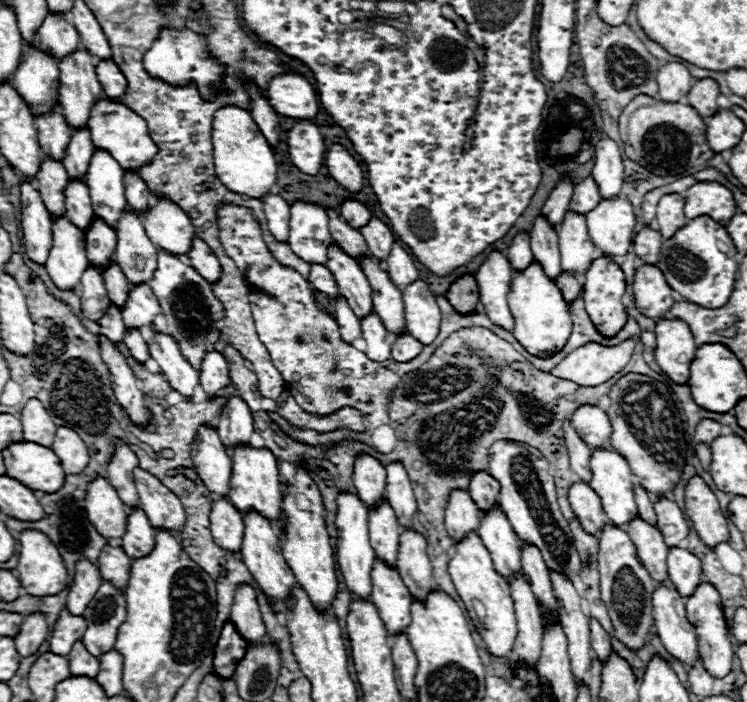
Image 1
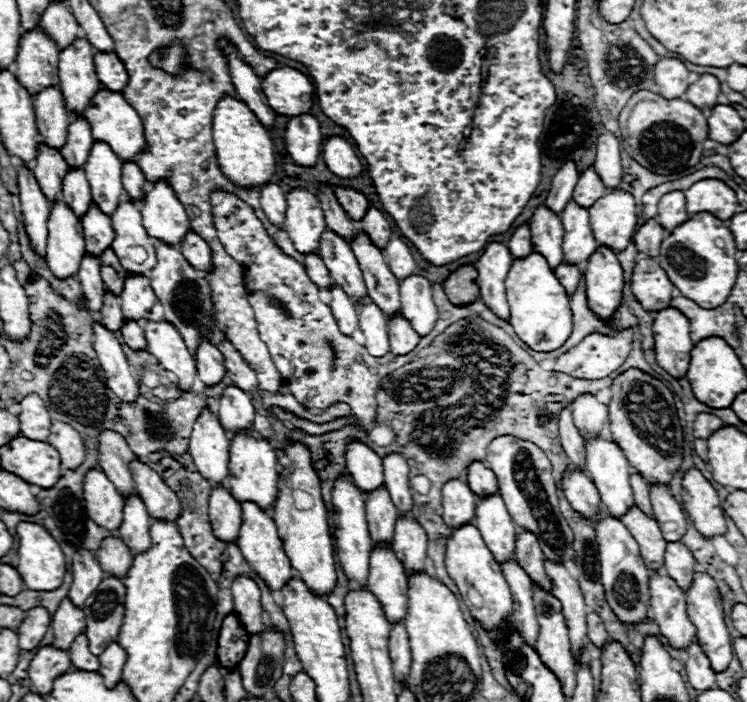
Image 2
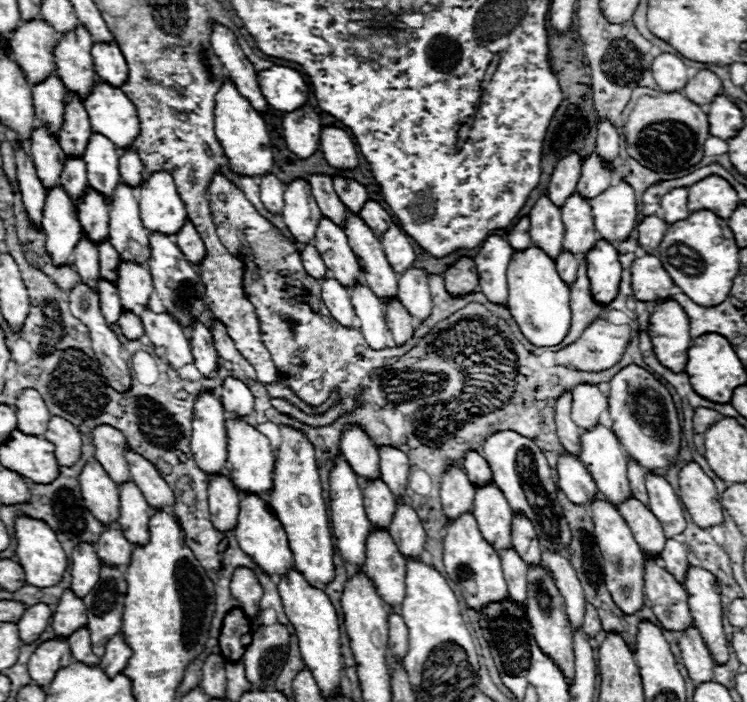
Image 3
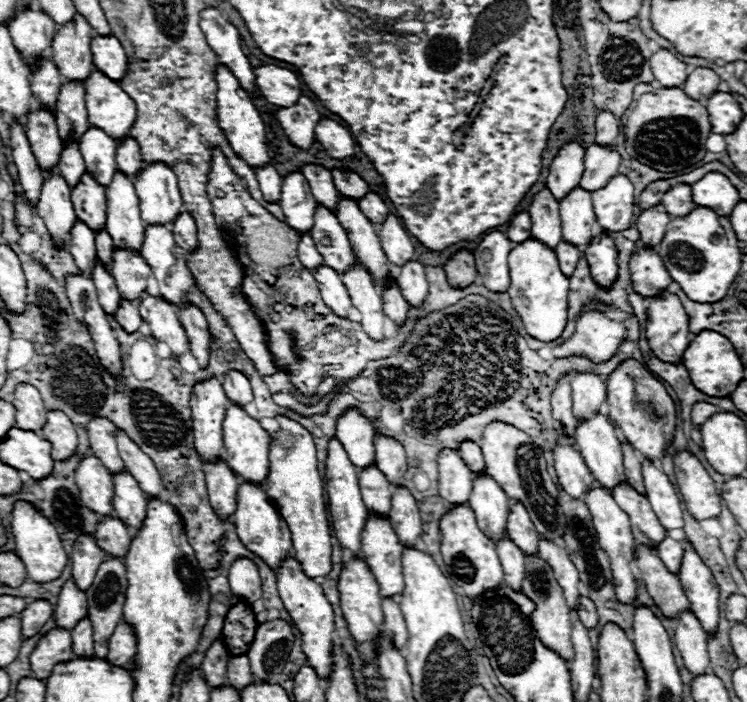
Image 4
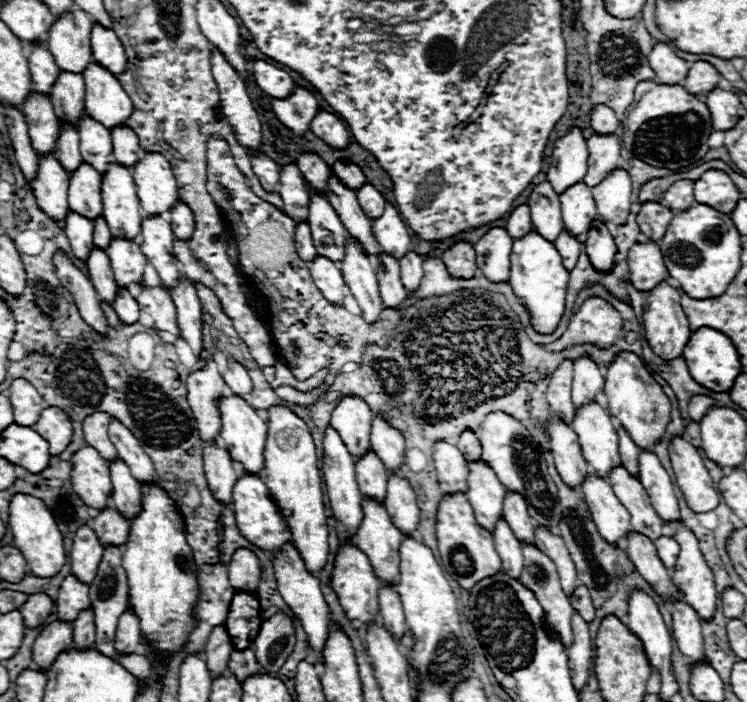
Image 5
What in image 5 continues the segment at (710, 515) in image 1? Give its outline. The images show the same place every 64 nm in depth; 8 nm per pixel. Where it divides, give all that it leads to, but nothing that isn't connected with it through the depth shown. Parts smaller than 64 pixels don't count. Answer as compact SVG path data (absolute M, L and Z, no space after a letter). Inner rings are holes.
M674 436L668 446L676 484L680 486L690 510L708 512L718 506L718 490L704 466L698 448L684 436Z

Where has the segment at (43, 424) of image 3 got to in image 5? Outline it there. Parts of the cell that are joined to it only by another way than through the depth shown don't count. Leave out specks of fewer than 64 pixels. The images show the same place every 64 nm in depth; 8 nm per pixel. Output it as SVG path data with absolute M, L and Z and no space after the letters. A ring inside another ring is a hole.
M24 378L12 380L8 388L8 398L14 408L14 422L20 426L32 426L46 406L38 390Z

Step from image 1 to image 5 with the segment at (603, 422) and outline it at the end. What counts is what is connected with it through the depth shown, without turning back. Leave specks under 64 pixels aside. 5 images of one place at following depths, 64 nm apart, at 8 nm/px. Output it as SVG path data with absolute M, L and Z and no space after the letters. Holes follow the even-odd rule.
M580 356L574 362L574 380L572 380L572 400L582 406L588 400L594 400L598 390L604 388L604 370L590 356Z

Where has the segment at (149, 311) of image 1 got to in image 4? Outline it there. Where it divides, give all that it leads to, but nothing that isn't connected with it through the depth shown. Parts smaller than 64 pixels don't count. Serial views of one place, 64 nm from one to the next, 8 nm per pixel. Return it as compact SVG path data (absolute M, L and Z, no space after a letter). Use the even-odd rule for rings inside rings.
M114 248L110 272L116 280L120 296L138 302L146 290L146 280L150 266L142 260L138 252L128 252L124 248Z

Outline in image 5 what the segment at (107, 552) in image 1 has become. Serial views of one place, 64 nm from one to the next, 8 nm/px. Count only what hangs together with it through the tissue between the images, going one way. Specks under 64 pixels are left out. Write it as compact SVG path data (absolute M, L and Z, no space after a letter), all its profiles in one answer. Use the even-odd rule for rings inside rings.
M112 506L104 508L98 518L94 518L92 528L96 530L96 536L100 542L106 544L126 544L130 534L130 522Z

